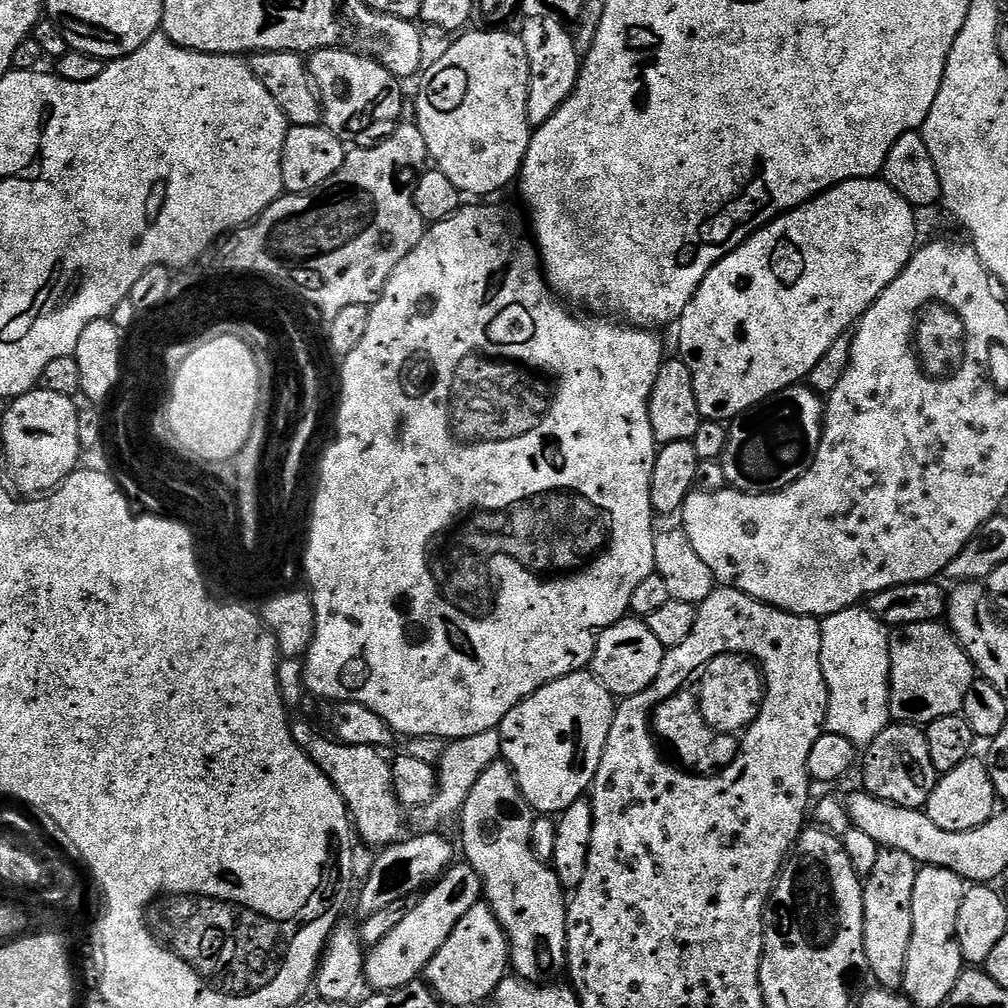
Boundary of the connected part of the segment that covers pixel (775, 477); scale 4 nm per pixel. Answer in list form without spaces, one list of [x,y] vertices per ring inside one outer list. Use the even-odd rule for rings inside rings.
[[[797,386],[782,390],[756,408],[731,421],[728,428],[728,445],[722,457],[729,485],[737,492],[780,492],[786,486],[798,482],[802,474],[816,460],[820,439],[824,433],[824,410],[826,404],[821,393],[810,386]]]

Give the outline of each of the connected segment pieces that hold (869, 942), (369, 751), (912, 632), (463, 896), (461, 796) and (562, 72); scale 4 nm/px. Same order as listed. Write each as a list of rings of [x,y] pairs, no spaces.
[[[881,848],[874,870],[863,881],[864,925],[862,942],[866,950],[867,971],[881,988],[900,990],[904,987],[906,954],[910,950],[910,934],[914,930],[914,880],[918,865],[902,850]]]
[[[293,719],[291,726],[292,737],[298,742],[298,746],[326,773],[330,782],[340,791],[359,839],[371,846],[397,843],[406,832],[406,812],[396,799],[389,757],[384,757],[379,747],[341,744],[339,740],[329,738],[323,731],[315,732],[304,720]]]
[[[940,622],[931,624],[907,624],[895,629],[888,637],[890,646],[890,710],[892,720],[897,724],[926,726],[943,716],[963,713],[966,690],[976,679],[978,673],[966,654],[964,647],[956,641],[951,628]]]
[[[467,862],[453,863],[452,867],[423,893],[424,900],[417,899],[412,909],[382,938],[382,942],[371,945],[364,962],[364,978],[367,987],[376,992],[390,992],[406,986],[411,980],[423,977],[430,958],[442,950],[446,938],[462,922],[470,906],[481,903],[484,887],[478,874]]]
[[[496,730],[451,741],[445,748],[448,749],[441,754],[440,764],[438,763],[436,768],[436,796],[430,805],[432,816],[424,816],[428,814],[413,815],[416,816],[413,820],[411,817],[410,820],[410,828],[413,833],[423,834],[437,831],[441,827],[440,820],[448,820],[451,816],[452,819],[459,817],[460,813],[464,811],[466,798],[470,798],[470,790],[474,790],[474,782],[478,782],[478,778],[482,778],[485,770],[501,759],[500,734]]]
[[[559,15],[528,16],[524,28],[518,33],[526,46],[526,54],[530,58],[530,102],[528,117],[533,129],[538,129],[570,98],[580,77],[582,58],[576,49],[575,35],[567,28]]]

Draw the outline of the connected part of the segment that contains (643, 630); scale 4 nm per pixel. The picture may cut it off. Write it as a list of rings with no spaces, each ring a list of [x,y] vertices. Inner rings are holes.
[[[625,618],[597,636],[590,671],[613,697],[627,698],[646,690],[646,686],[650,686],[654,678],[658,678],[665,651],[662,642],[658,642],[658,638],[650,634],[643,619]]]

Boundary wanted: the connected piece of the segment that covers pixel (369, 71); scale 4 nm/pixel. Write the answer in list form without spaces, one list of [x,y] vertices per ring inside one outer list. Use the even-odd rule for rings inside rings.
[[[337,46],[313,52],[307,61],[308,72],[324,102],[323,123],[338,139],[351,142],[375,124],[392,126],[403,117],[400,116],[404,112],[404,88],[400,85],[403,83],[371,55],[359,56]]]

